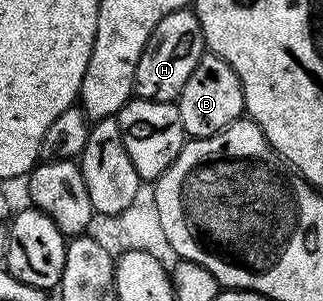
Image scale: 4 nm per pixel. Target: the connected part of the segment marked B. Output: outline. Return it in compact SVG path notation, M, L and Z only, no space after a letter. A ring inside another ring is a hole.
M212 54L199 58L195 70L191 70L191 78L187 78L187 86L183 86L181 95L177 97L175 103L185 135L189 138L214 136L242 119L245 112L243 86L239 82L239 74L235 74L235 70L231 70L231 66L223 62L223 58Z

